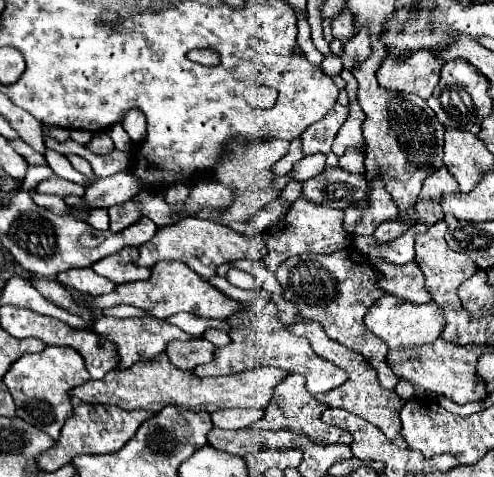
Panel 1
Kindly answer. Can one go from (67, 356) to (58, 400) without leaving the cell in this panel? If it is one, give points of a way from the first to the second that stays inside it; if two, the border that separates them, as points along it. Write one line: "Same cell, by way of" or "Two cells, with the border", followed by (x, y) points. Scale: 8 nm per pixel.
Same cell, by way of (56, 383)

